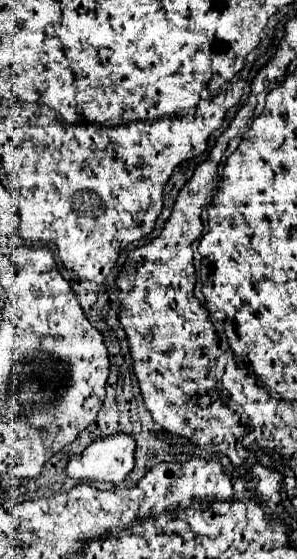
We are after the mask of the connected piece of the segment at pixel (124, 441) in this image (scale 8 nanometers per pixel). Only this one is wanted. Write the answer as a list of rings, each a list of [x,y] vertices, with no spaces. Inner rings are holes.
[[[127,434],[95,440],[67,464],[67,476],[103,484],[119,484],[133,470],[135,442]]]

